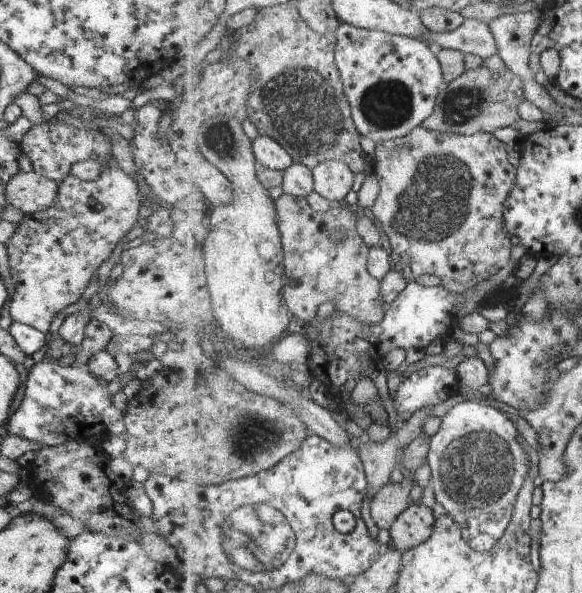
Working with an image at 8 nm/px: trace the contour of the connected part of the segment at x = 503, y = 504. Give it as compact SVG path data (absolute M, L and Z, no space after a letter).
M464 400L452 406L448 410L448 412L442 417L442 425L439 432L431 438L428 464L431 468L432 477L429 485L432 490L435 490L435 501L442 505L449 515L453 518L457 518L457 522L461 522L461 526L463 526L463 530L465 530L465 538L468 540L468 543L475 550L481 551L482 553L489 552L501 540L501 538L504 537L505 531L511 524L520 490L523 488L526 477L529 475L529 468L531 468L531 466L529 466L527 452L523 449L523 446L521 446L521 442L519 442L519 438L517 438L517 436L519 436L519 432L517 432L517 428L515 428L515 424L513 424L513 422L511 422L503 412L499 412L497 407L493 408L493 406L489 406L483 402L477 402L476 400Z

